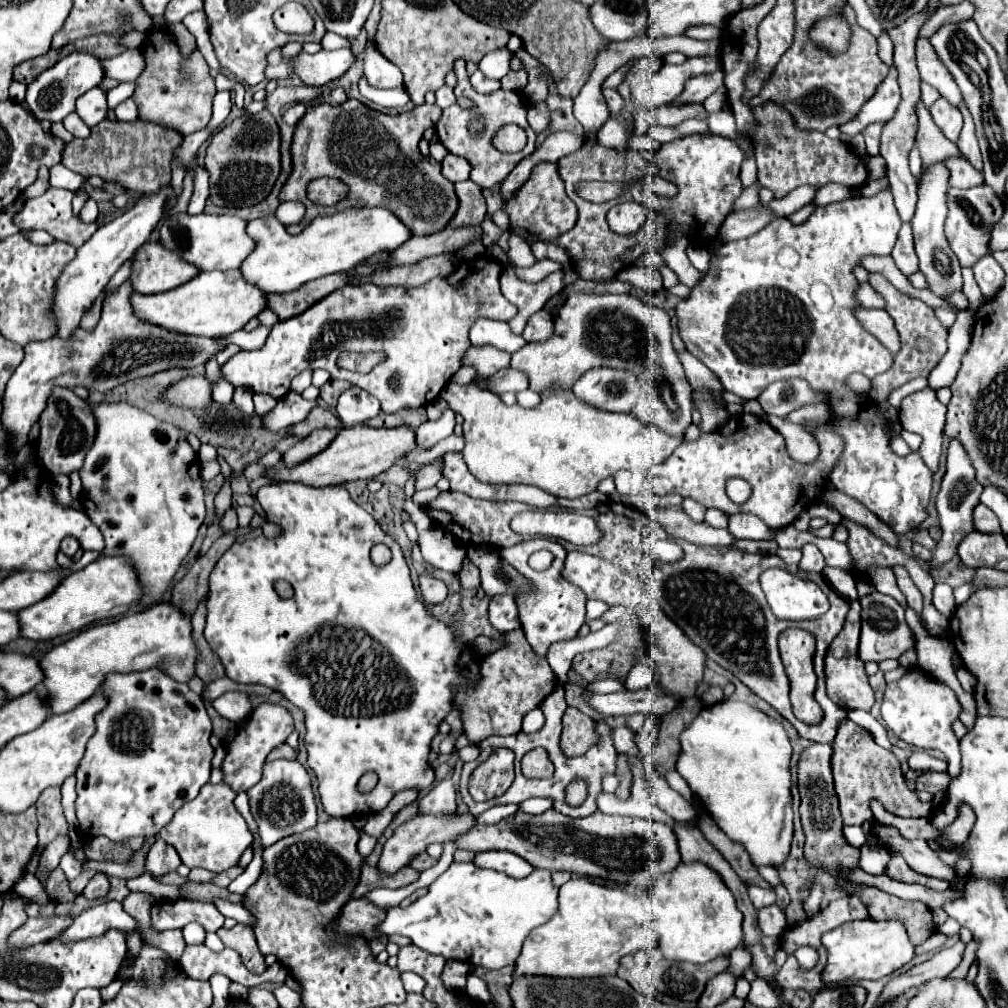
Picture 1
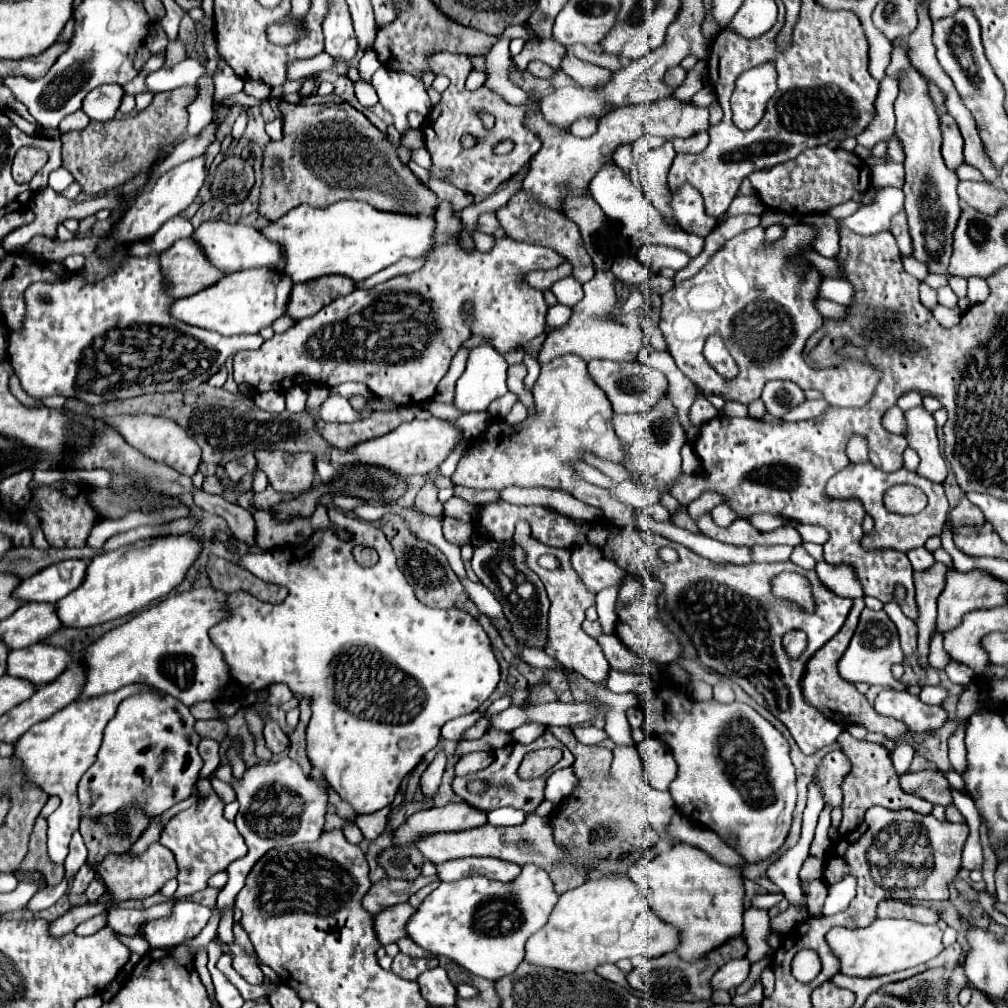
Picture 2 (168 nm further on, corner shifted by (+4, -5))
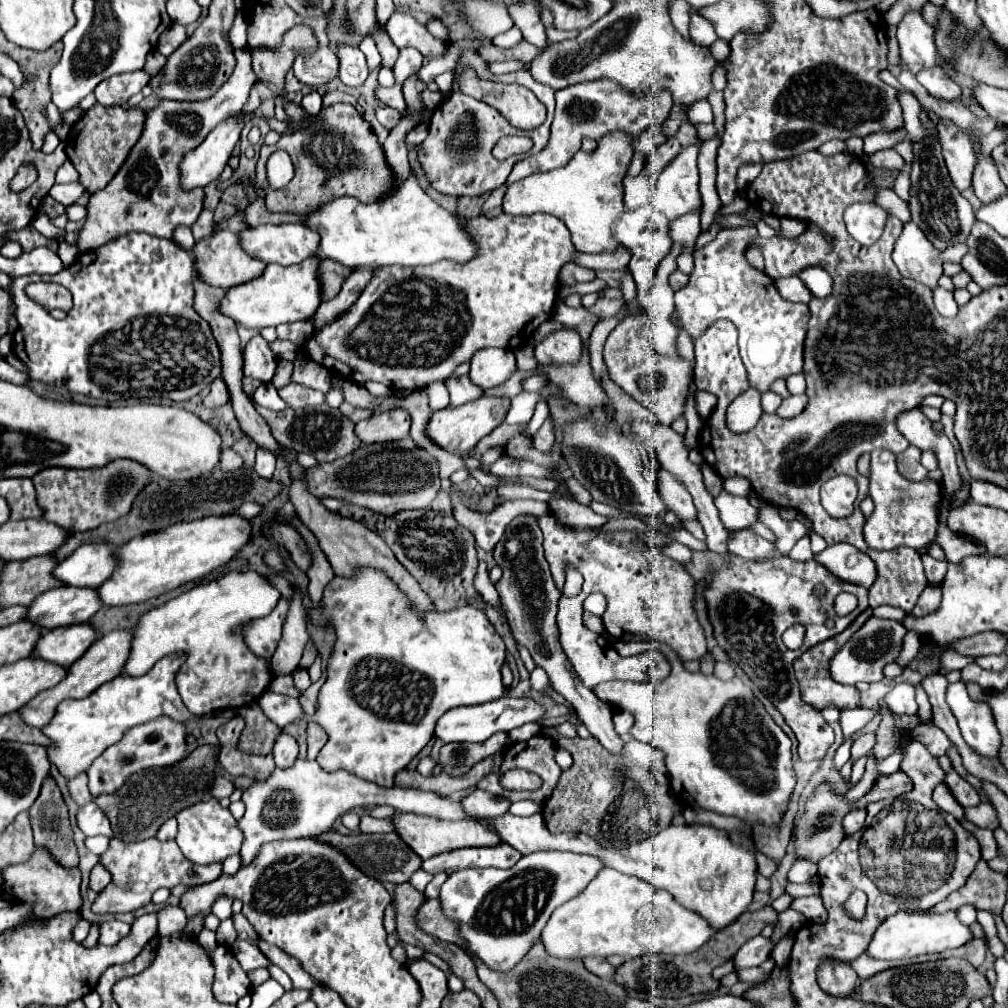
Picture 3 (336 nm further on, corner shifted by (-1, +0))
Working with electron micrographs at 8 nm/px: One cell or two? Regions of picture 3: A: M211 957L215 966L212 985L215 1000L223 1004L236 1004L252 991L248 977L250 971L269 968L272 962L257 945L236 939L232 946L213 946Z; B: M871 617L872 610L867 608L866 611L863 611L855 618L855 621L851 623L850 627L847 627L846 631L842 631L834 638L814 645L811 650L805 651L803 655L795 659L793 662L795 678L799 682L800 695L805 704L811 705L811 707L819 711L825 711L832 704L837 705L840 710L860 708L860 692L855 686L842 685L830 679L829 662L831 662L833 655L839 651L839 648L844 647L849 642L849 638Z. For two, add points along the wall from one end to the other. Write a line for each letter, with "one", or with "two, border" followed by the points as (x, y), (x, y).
A: two, border (232, 946), (231, 952), (247, 974)
B: one

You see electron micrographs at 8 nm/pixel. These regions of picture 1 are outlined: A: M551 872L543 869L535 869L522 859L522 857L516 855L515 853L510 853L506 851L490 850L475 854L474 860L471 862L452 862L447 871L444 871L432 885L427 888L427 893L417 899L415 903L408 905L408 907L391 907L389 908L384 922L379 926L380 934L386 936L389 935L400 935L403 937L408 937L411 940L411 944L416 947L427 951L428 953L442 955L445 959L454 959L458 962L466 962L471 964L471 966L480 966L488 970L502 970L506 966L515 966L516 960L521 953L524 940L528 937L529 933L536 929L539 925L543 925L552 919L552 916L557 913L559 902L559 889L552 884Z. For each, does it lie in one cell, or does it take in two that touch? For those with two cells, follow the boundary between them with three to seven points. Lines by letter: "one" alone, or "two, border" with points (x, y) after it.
A: two, border (470, 862), (482, 868), (489, 868), (508, 874), (513, 878), (527, 876), (534, 868)

